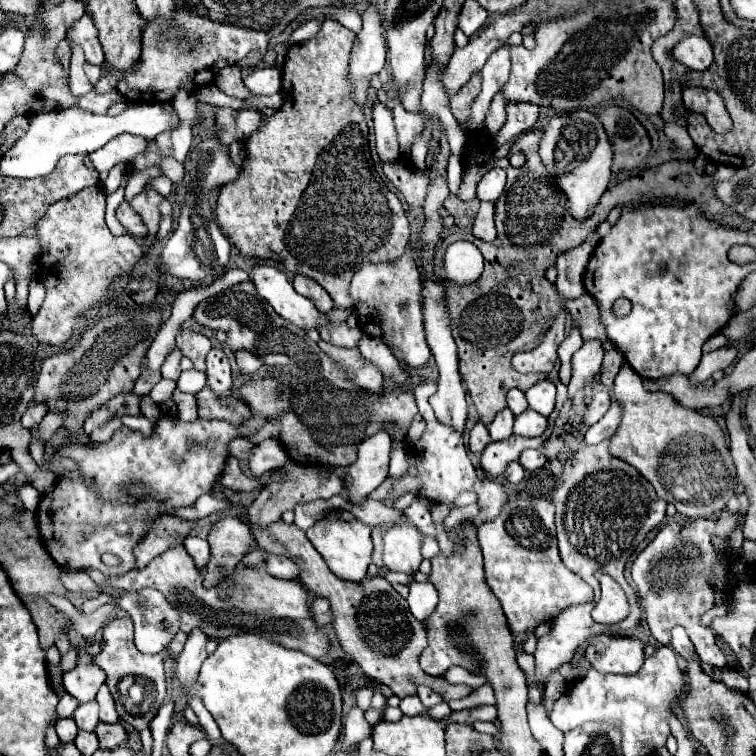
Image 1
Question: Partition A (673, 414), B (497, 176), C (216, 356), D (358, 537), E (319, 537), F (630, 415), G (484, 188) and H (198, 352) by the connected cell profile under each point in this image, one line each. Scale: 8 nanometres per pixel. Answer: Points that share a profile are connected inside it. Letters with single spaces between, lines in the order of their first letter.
A F
B G
C
D E
H

